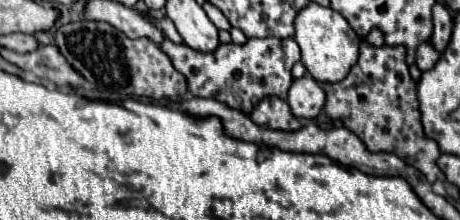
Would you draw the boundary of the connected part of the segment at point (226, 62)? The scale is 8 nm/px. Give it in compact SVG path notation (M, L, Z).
M292 37L248 39L246 45L220 45L214 53L200 53L164 39L162 51L168 53L174 67L188 79L188 91L192 95L212 97L246 113L250 113L252 107L264 97L286 97L292 85L292 65L300 61L300 47Z

